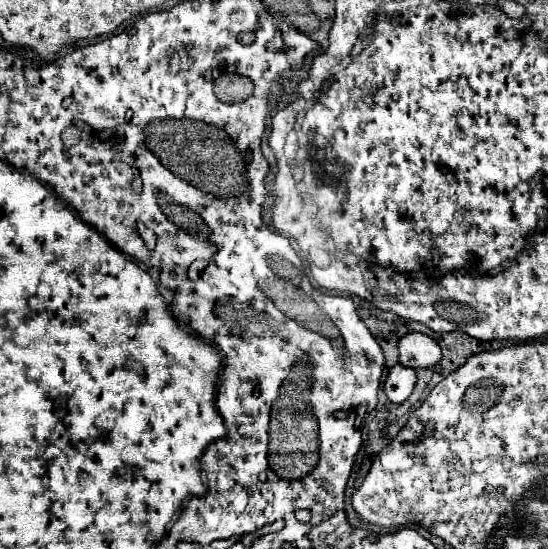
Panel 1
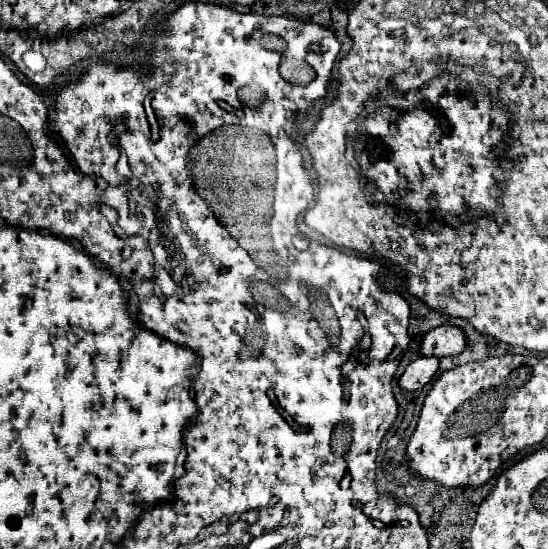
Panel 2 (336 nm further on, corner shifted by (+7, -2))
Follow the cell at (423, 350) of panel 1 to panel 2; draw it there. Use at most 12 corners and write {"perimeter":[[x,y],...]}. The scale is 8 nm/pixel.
{"perimeter":[[453,325],[425,333],[423,357],[449,357],[465,349],[465,335]]}

